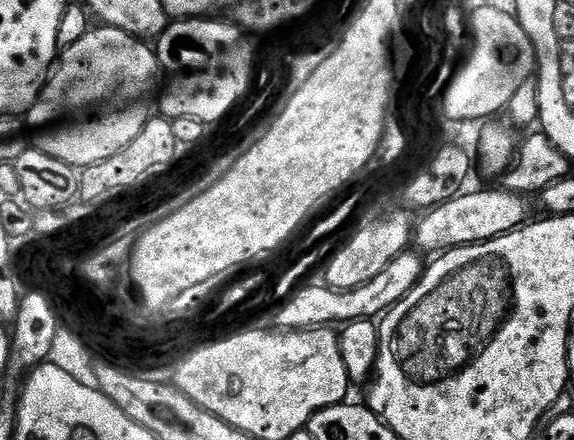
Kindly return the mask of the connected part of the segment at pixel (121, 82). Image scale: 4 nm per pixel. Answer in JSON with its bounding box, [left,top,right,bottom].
[29,26,161,170]

